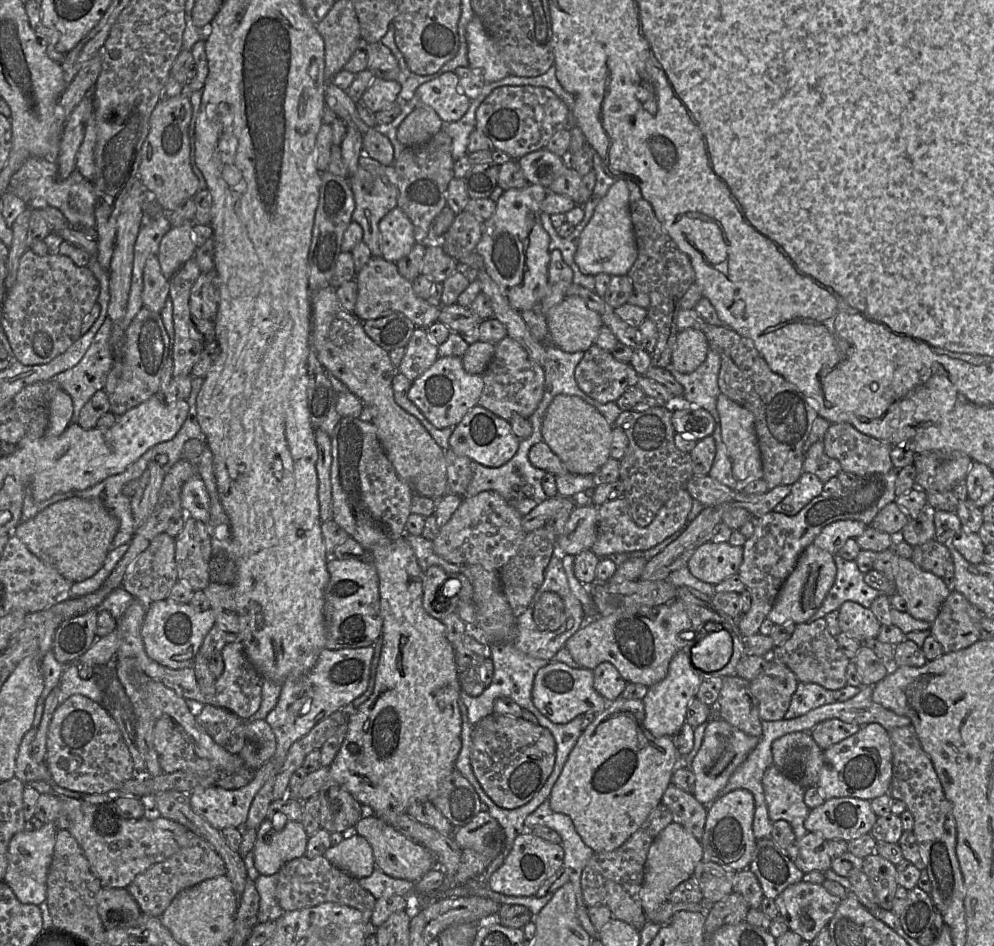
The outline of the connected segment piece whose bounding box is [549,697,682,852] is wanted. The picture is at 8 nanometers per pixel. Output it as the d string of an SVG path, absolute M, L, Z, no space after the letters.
M622 697L608 702L606 708L596 714L571 750L552 787L549 804L551 810L569 816L583 842L594 852L608 852L621 846L642 823L650 812L661 803L661 797L681 755L670 736L655 737L644 726L645 708L642 700Z

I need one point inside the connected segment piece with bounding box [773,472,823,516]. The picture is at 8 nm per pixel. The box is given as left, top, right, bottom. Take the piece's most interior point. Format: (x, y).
(808, 486)

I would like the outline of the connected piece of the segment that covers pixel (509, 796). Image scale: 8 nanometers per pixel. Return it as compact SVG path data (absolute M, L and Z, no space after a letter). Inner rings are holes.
M491 714L471 731L470 764L486 795L507 810L528 803L543 787L555 763L556 743L549 730L524 719Z

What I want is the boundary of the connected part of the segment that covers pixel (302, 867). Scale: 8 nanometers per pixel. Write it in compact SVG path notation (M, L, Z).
M305 856L284 864L278 871L276 897L284 912L314 907L333 902L359 910L365 921L371 921L377 899L358 884L358 880L331 864L325 856L309 859Z

